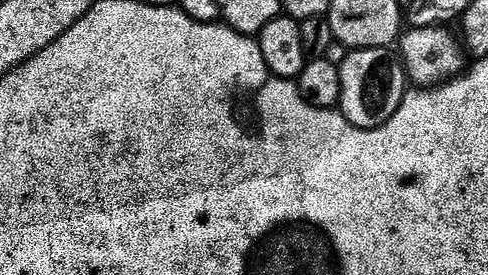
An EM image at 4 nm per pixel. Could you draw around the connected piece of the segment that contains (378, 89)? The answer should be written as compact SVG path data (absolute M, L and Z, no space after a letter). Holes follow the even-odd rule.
M350 50L344 64L340 67L342 100L340 113L361 130L380 128L400 108L408 93L406 71L399 59L385 50ZM407 86L407 87L406 87Z

